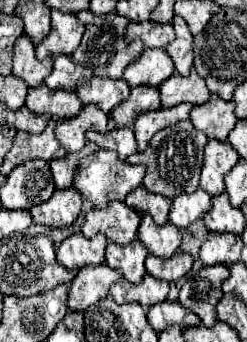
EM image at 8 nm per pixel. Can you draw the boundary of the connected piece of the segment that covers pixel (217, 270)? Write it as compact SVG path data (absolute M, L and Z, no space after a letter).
M225 264L203 266L199 274L189 278L179 294L179 302L195 312L205 326L213 326L217 322L217 300L223 296L221 284L229 278L229 268Z

